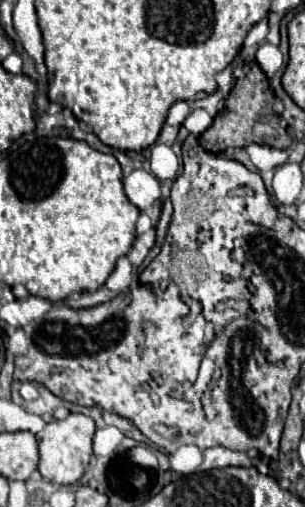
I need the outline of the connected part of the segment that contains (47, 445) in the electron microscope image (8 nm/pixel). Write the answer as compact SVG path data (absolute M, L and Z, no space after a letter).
M70 414L64 420L48 422L36 434L36 440L40 444L40 464L38 464L40 474L54 484L76 484L90 462L94 432L96 432L94 420L84 414Z

